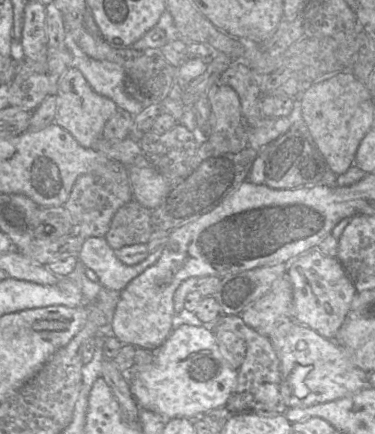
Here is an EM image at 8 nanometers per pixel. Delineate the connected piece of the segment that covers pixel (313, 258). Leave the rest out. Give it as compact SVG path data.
M318 249L308 250L289 265L286 276L293 290L293 318L323 338L335 340L357 293L353 282L336 257L324 256Z

